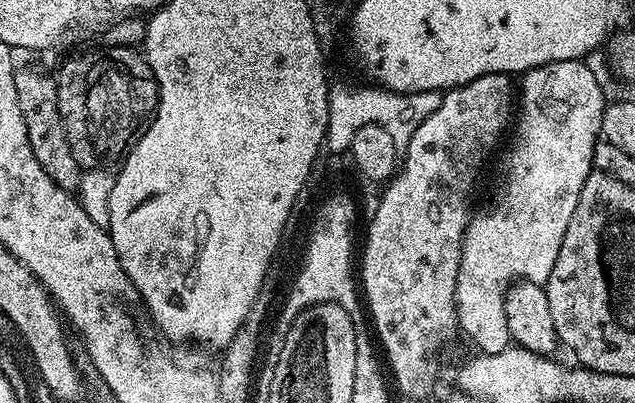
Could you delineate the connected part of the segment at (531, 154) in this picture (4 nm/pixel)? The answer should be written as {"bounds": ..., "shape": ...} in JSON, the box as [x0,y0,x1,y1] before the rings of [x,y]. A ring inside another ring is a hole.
{"bounds":[455,60,605,354],"shape":[[[561,60],[537,66],[522,75],[523,91],[517,94],[517,117],[510,131],[511,143],[503,154],[503,171],[499,174],[499,187],[491,198],[491,203],[483,211],[472,213],[471,221],[467,223],[463,233],[463,247],[461,248],[461,260],[457,268],[457,288],[455,289],[455,307],[459,316],[458,329],[463,330],[471,337],[471,342],[476,346],[479,354],[500,354],[512,345],[511,334],[507,330],[507,313],[505,312],[505,296],[507,290],[514,283],[522,280],[524,282],[537,282],[546,284],[549,280],[549,272],[553,272],[553,264],[557,264],[557,252],[561,252],[561,240],[565,240],[565,228],[569,228],[569,220],[573,220],[573,208],[577,208],[577,196],[581,196],[581,188],[585,188],[585,180],[593,172],[591,161],[595,146],[601,140],[599,129],[601,128],[601,116],[605,99],[601,86],[597,84],[592,72],[583,60]]]}

